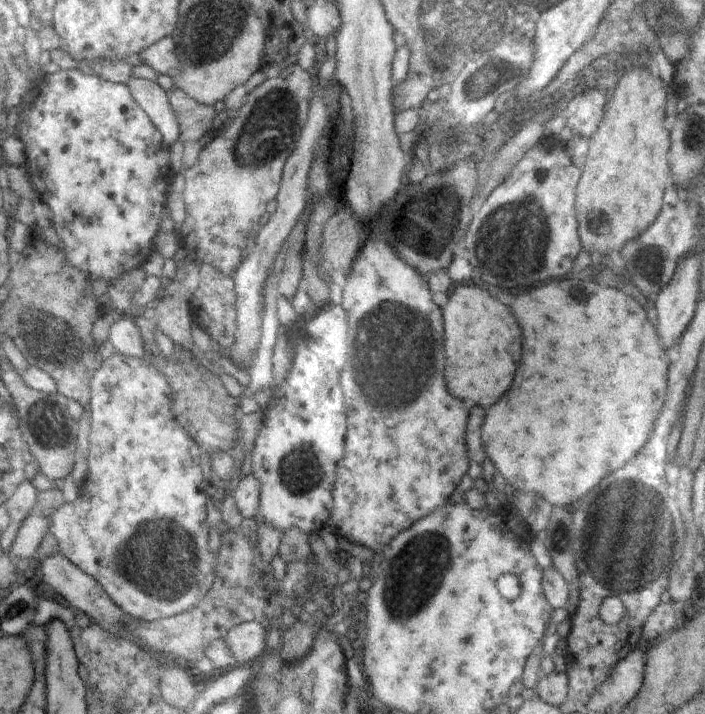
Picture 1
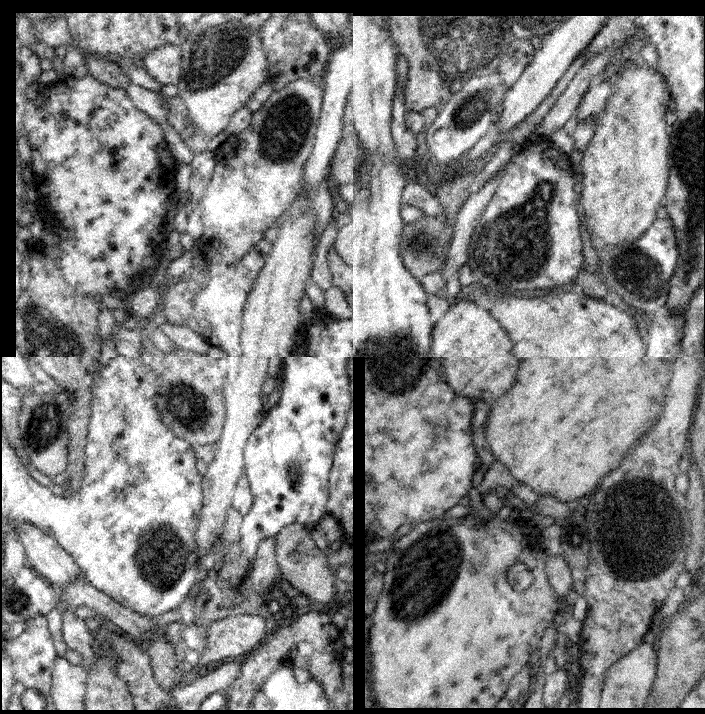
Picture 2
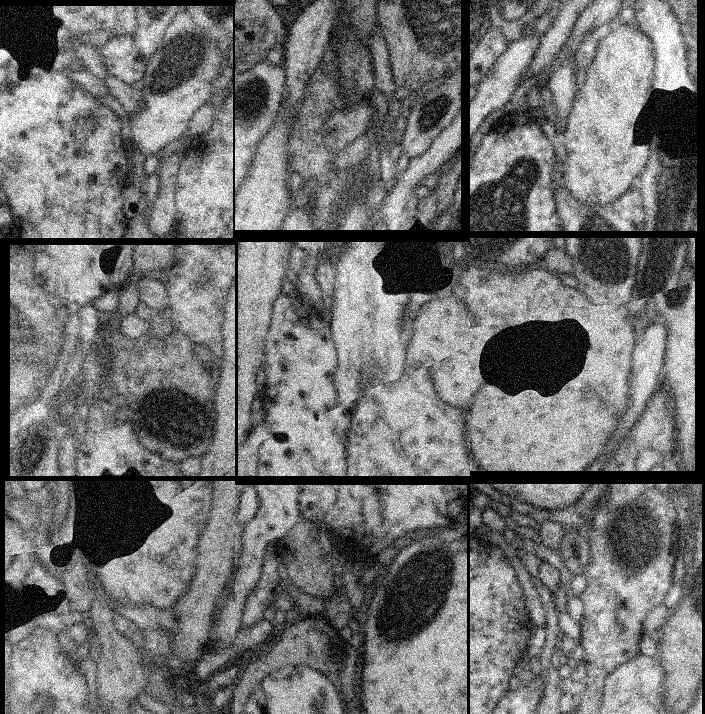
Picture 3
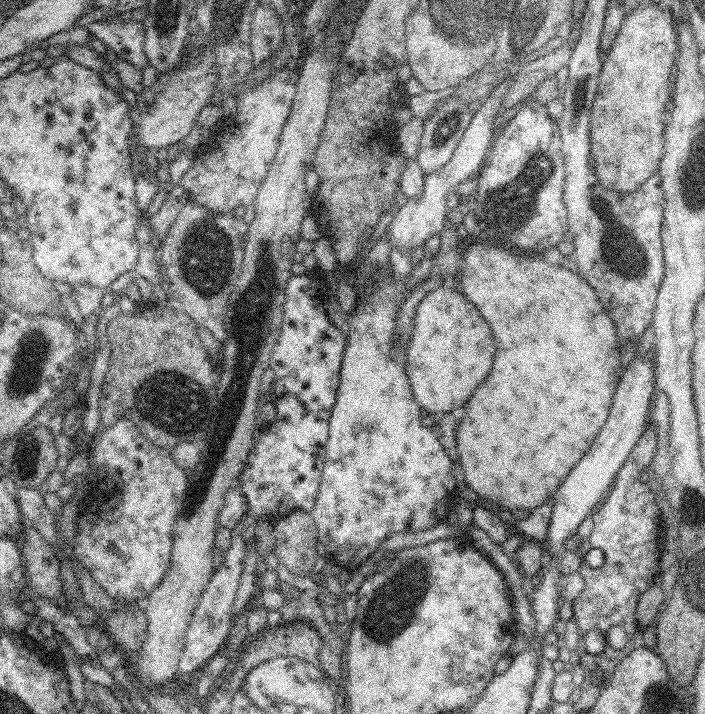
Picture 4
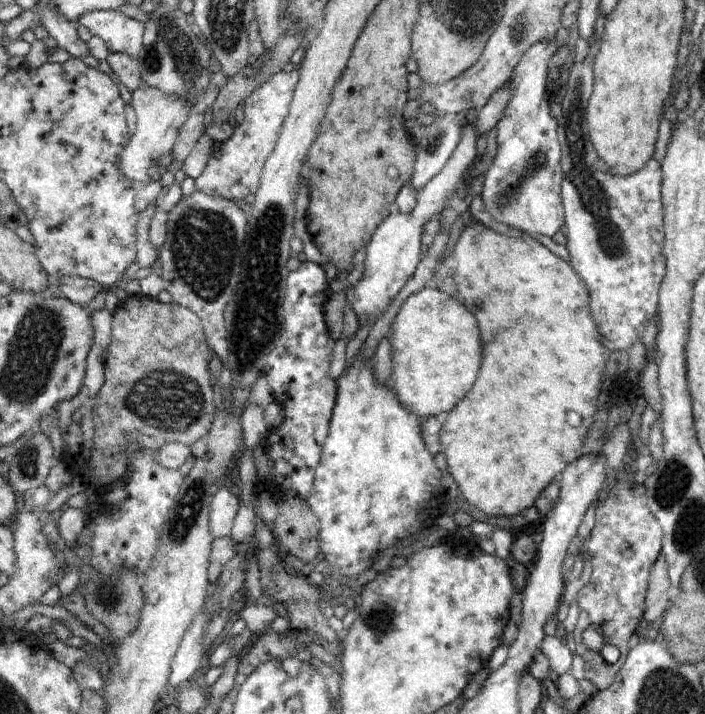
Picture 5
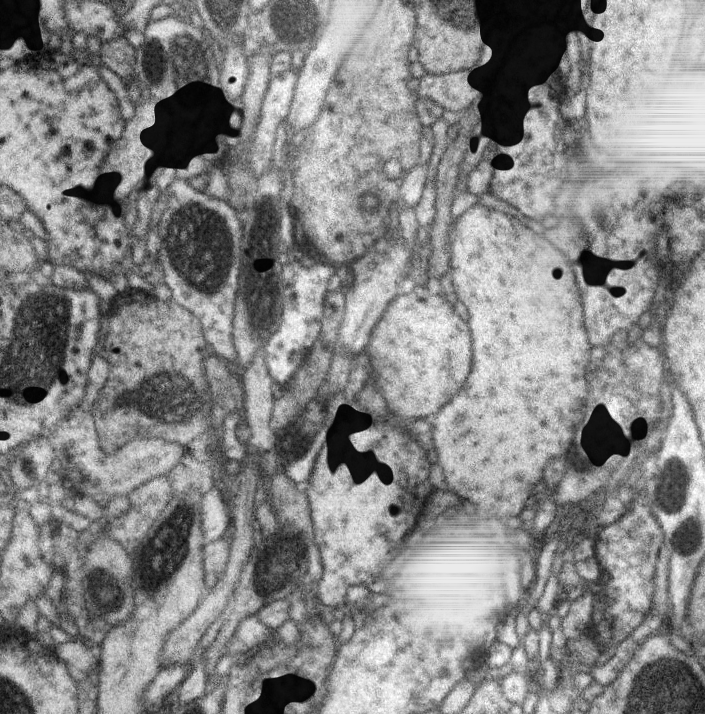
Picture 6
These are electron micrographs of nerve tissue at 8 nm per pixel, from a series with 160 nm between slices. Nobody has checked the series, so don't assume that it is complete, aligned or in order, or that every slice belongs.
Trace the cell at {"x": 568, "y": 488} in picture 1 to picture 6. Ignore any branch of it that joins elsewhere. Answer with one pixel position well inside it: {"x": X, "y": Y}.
{"x": 529, "y": 391}

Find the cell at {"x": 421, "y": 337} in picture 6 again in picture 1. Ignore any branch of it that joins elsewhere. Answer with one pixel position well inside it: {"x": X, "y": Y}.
{"x": 483, "y": 340}

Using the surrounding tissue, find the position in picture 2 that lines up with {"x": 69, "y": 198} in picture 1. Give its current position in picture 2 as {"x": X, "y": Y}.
{"x": 84, "y": 211}

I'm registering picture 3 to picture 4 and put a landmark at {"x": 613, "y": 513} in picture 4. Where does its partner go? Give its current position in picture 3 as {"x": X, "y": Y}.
{"x": 622, "y": 516}

